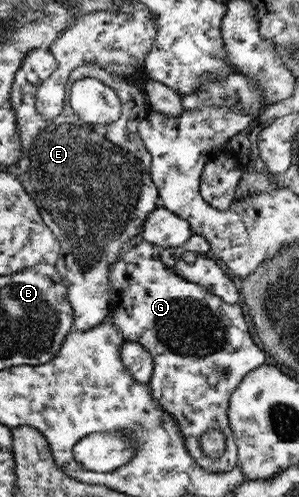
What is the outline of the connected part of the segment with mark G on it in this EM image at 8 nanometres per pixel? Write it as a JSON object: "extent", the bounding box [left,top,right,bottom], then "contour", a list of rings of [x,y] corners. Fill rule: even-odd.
{"extent":[109,235,264,473],"contour":[[[141,235],[131,238],[131,240],[124,246],[119,261],[115,262],[110,272],[110,279],[112,282],[112,289],[109,292],[110,298],[110,318],[111,321],[121,330],[126,340],[140,343],[153,358],[153,373],[148,382],[148,386],[151,388],[151,394],[156,399],[158,406],[164,411],[168,411],[168,414],[174,418],[176,426],[180,428],[180,434],[183,434],[184,442],[186,443],[187,451],[195,458],[195,461],[205,470],[214,471],[214,473],[230,472],[238,464],[238,452],[239,448],[236,447],[235,432],[231,428],[230,418],[230,396],[238,388],[243,378],[247,376],[251,370],[258,369],[259,366],[264,364],[264,351],[258,347],[258,345],[252,342],[252,336],[248,334],[248,324],[244,320],[244,312],[238,303],[228,304],[224,302],[219,295],[212,294],[211,291],[205,286],[200,286],[194,282],[186,282],[183,278],[180,278],[172,268],[168,268],[162,261],[162,248],[149,242],[146,242]],[[212,430],[218,430],[222,432],[222,435],[226,437],[226,450],[224,454],[220,455],[217,459],[213,459],[204,454],[203,448],[200,446],[200,439],[204,438],[206,434]]]}

